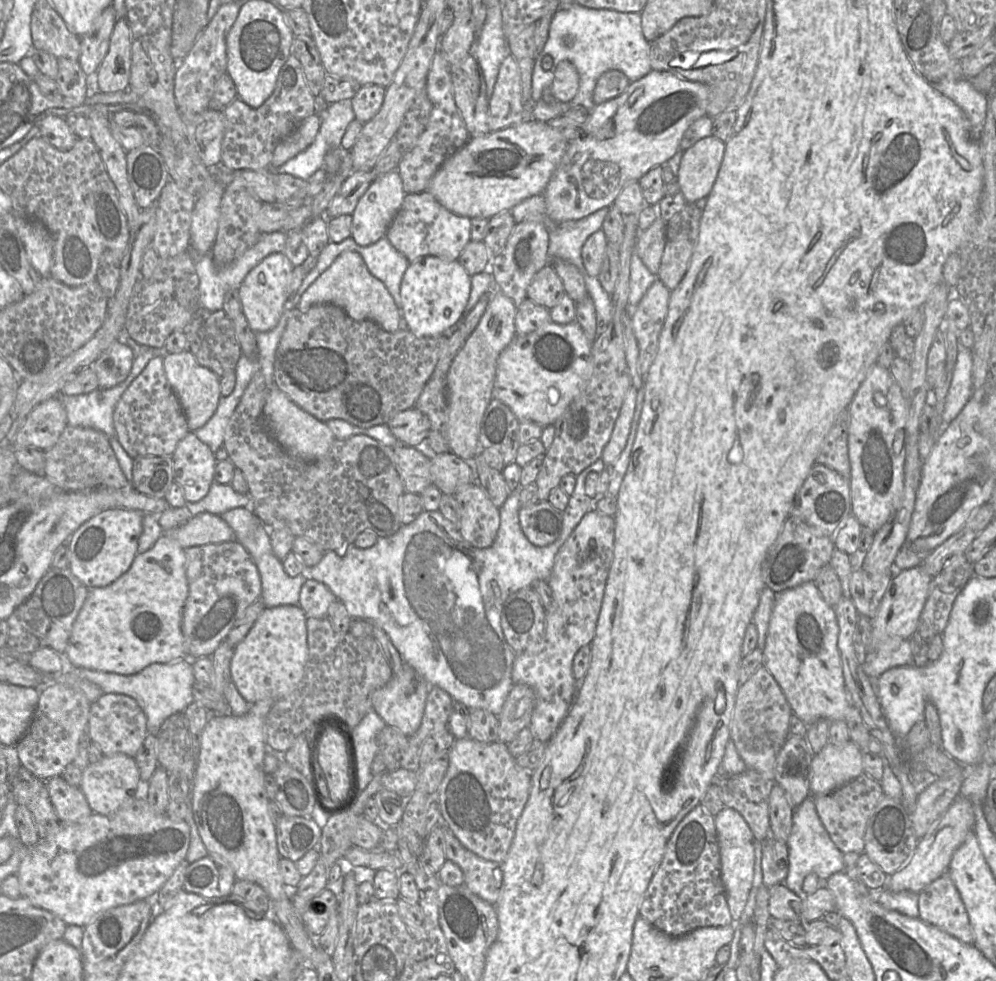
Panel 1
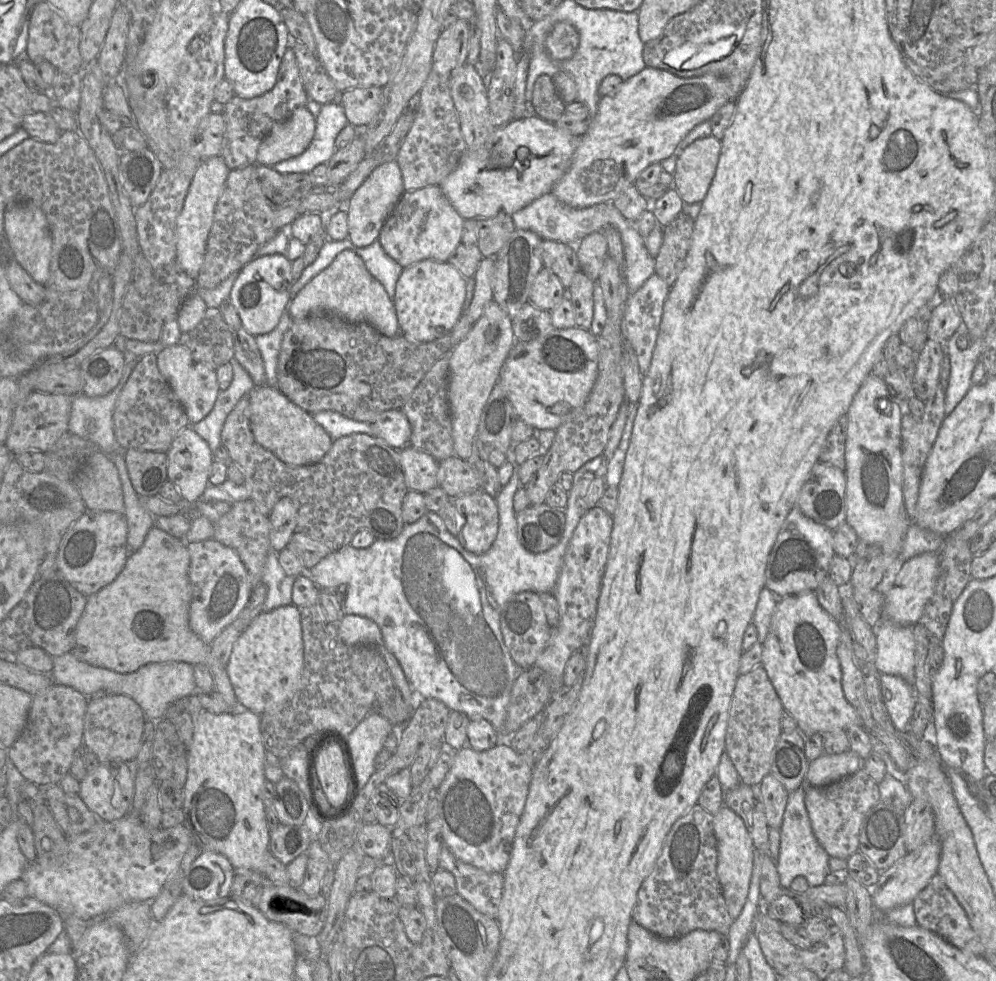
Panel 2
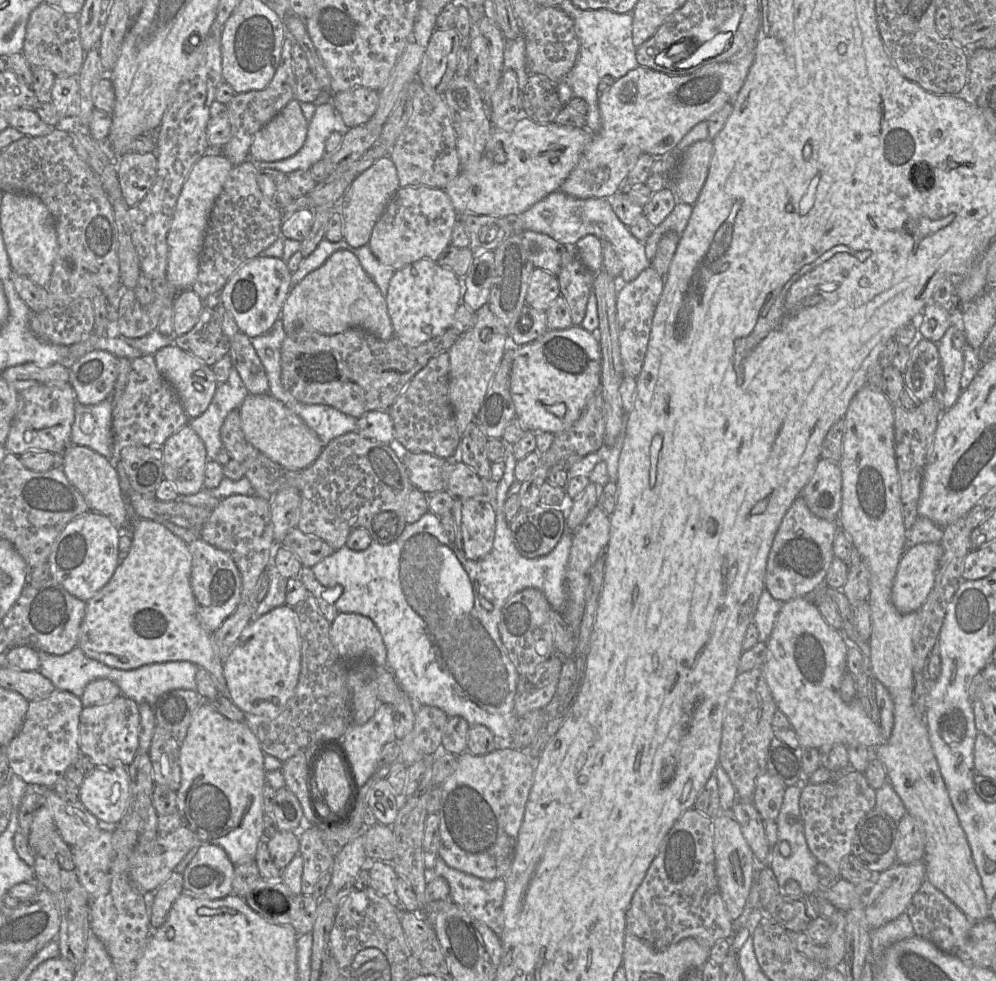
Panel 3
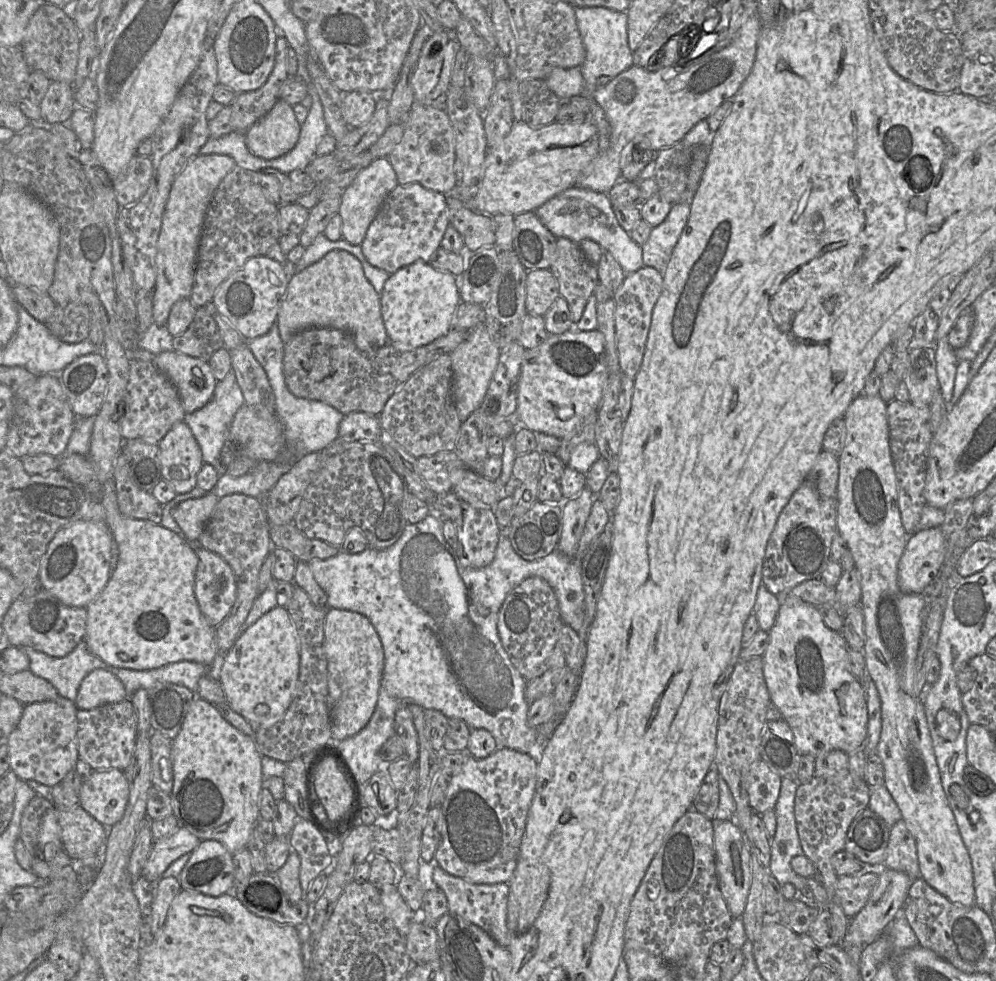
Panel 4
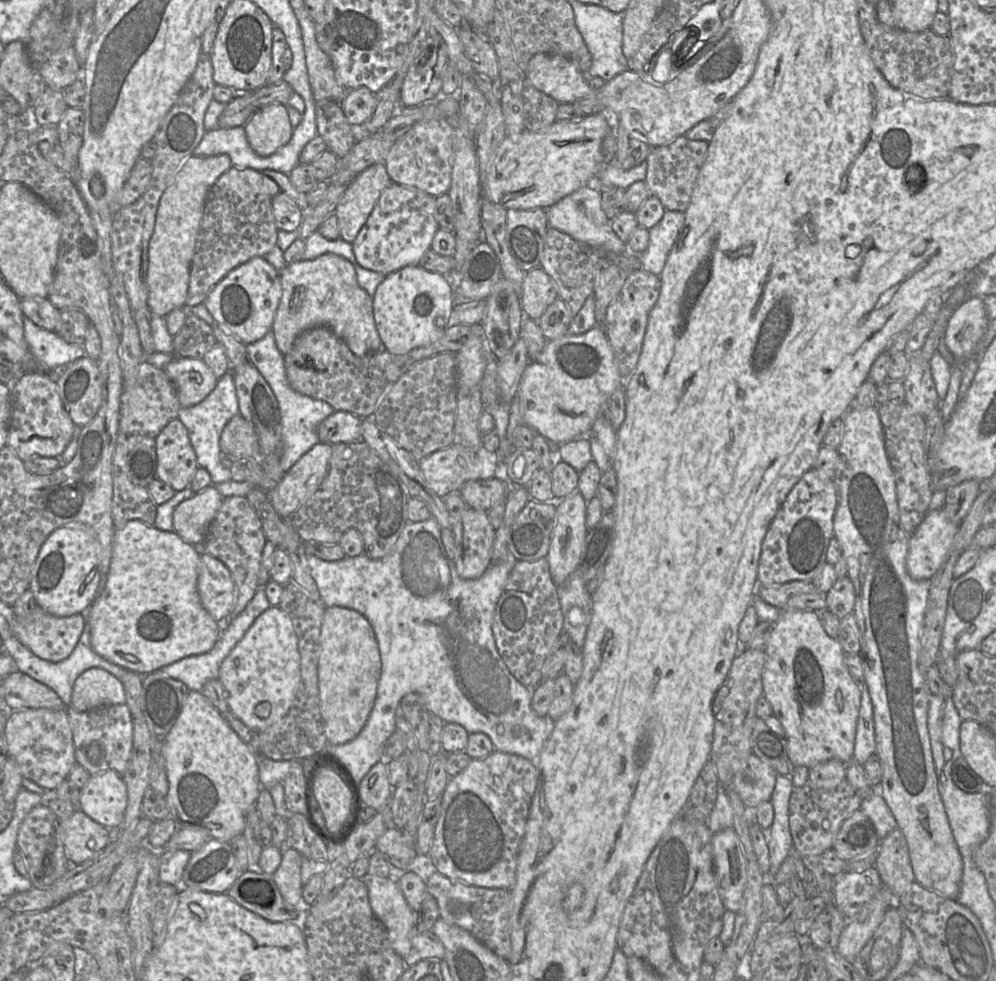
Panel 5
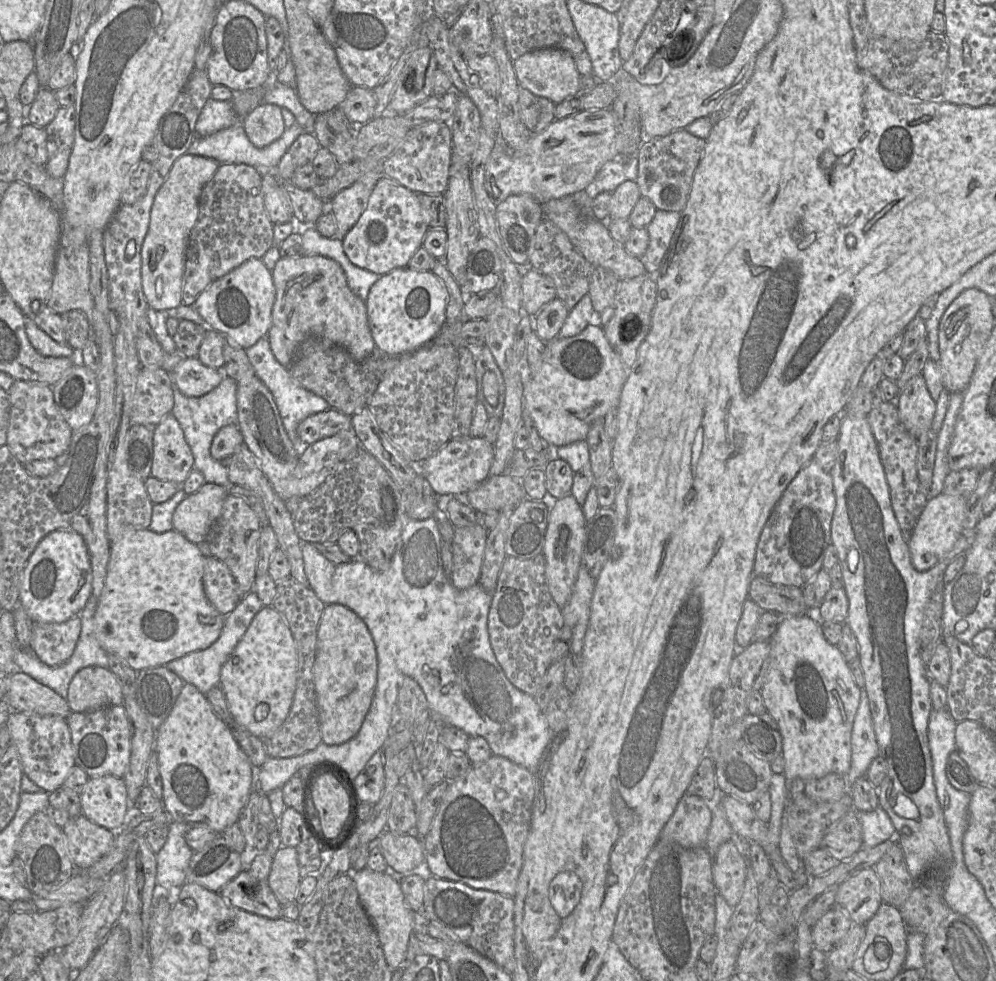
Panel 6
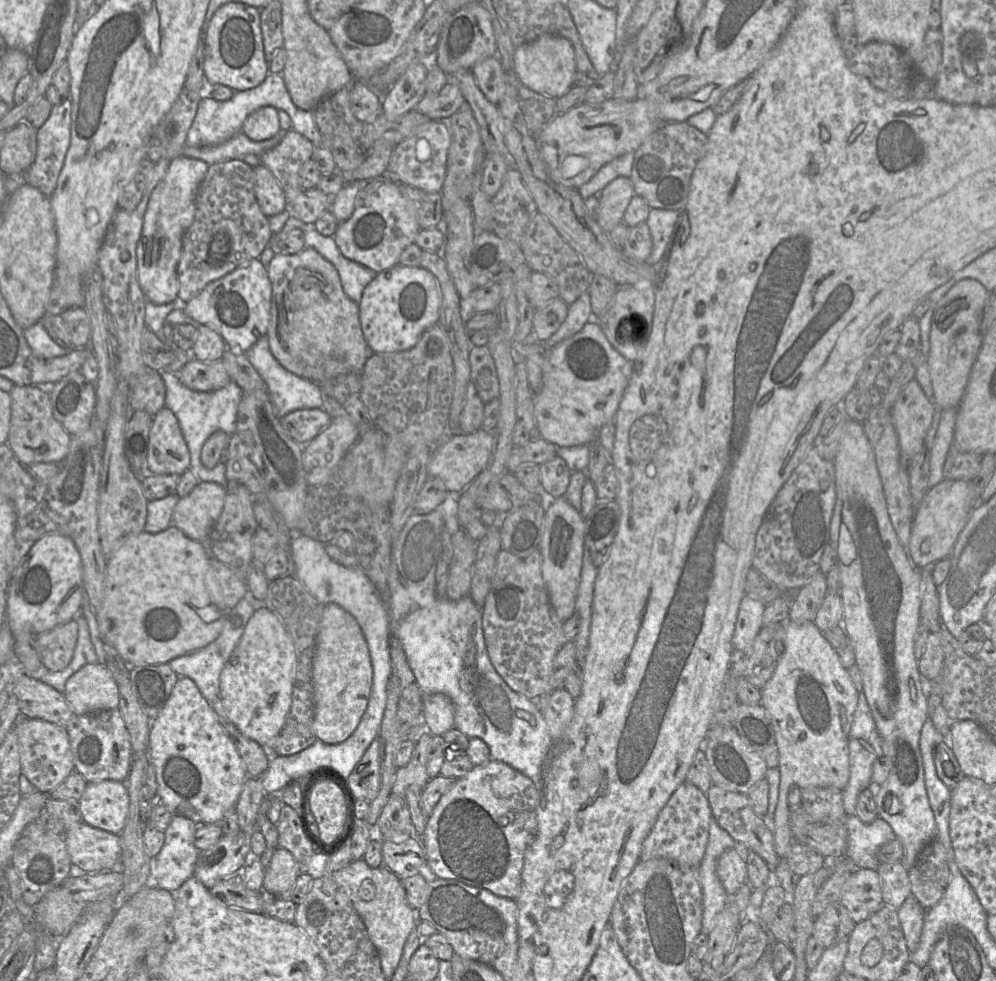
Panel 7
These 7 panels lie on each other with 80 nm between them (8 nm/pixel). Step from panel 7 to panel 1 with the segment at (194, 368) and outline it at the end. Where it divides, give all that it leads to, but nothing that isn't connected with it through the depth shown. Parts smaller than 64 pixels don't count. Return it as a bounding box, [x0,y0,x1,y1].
[163,349,222,431]

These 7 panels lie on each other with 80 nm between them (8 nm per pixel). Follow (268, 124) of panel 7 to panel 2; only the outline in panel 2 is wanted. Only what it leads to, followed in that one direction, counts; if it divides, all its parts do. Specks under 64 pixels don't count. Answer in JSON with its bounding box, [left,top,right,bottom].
[256,107,316,166]

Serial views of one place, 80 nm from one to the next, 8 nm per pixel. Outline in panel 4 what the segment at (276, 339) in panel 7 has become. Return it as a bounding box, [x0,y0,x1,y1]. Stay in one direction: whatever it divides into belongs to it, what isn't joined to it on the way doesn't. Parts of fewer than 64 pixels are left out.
[276,250,389,351]

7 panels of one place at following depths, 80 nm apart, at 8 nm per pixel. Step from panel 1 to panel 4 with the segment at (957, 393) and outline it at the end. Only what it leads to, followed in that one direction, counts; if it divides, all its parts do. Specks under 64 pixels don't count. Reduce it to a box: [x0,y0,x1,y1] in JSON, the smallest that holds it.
[935,336,959,406]

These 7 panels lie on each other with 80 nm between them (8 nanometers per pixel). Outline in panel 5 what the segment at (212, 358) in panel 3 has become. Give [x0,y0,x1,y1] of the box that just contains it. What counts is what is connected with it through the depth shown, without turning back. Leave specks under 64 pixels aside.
[173,313,216,359]

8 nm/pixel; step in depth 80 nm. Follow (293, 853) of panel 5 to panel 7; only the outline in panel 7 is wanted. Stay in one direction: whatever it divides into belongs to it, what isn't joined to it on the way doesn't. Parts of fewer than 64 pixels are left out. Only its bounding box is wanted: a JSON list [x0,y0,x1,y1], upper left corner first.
[263,847,300,900]

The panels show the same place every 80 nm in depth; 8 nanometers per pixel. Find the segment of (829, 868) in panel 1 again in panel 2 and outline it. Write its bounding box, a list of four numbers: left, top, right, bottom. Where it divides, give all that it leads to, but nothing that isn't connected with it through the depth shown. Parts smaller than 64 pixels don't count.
[776,781,830,889]

